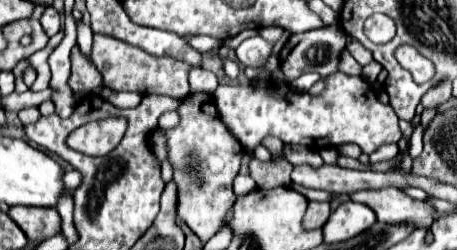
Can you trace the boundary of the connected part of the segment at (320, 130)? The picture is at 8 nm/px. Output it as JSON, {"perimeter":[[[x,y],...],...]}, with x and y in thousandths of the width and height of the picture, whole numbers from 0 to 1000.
{"perimeter":[[[737,288],[737,296],[726,296],[718,304],[713,316],[713,352],[711,376],[702,384],[702,392],[685,392],[681,376],[672,376],[672,368],[650,368],[650,360],[641,360],[632,336],[615,336],[615,344],[554,344],[554,336],[545,336],[545,344],[536,344],[532,360],[523,360],[523,344],[510,344],[510,544],[540,592],[540,600],[558,600],[562,584],[571,584],[575,576],[575,560],[580,552],[611,552],[615,568],[624,568],[624,576],[659,576],[659,584],[676,584],[676,592],[711,592],[711,584],[746,584],[746,576],[781,576],[781,584],[790,584],[790,600],[799,608],[799,616],[812,616],[812,608],[821,608],[834,576],[856,576],[856,568],[873,568],[873,552],[877,552],[877,520],[873,520],[873,496],[869,496],[869,464],[864,464],[864,448],[860,448],[860,432],[856,424],[842,424],[842,416],[834,416],[829,408],[829,392],[825,392],[825,376],[821,376],[821,360],[812,352],[812,336],[803,328],[803,320],[794,320],[790,304],[759,304],[759,296],[751,296],[751,288]]]}

